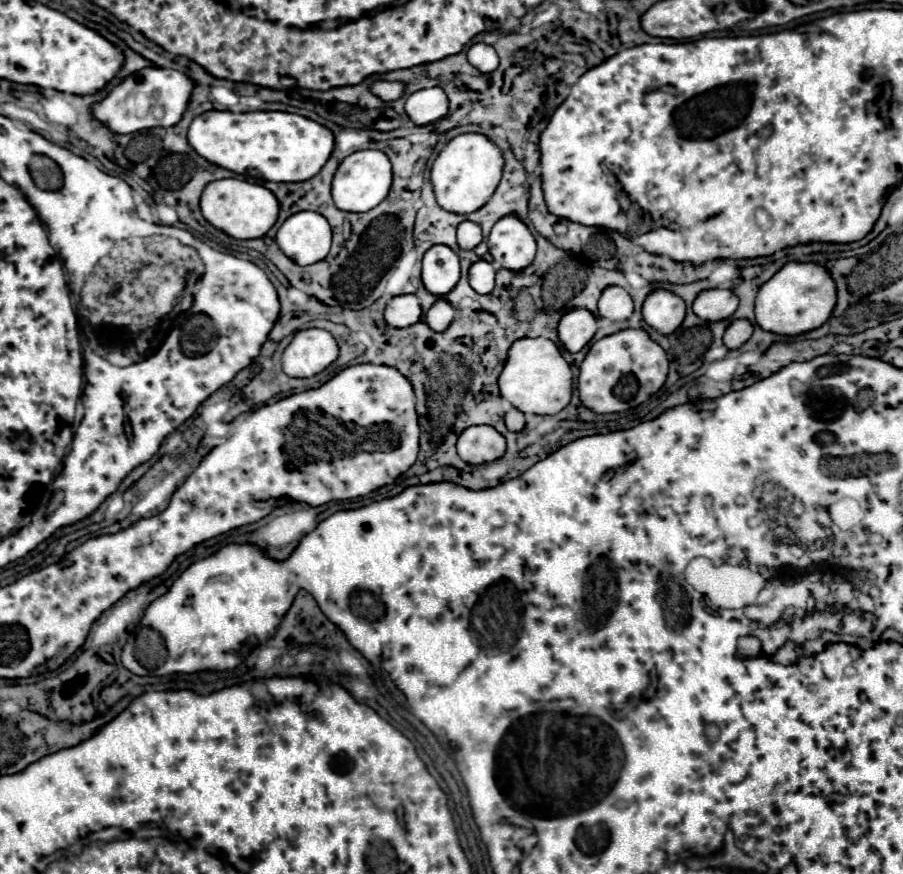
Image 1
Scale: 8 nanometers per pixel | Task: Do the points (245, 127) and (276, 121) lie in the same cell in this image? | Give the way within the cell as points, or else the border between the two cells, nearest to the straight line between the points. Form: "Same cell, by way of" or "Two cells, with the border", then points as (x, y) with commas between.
Same cell, by way of (276, 122)

